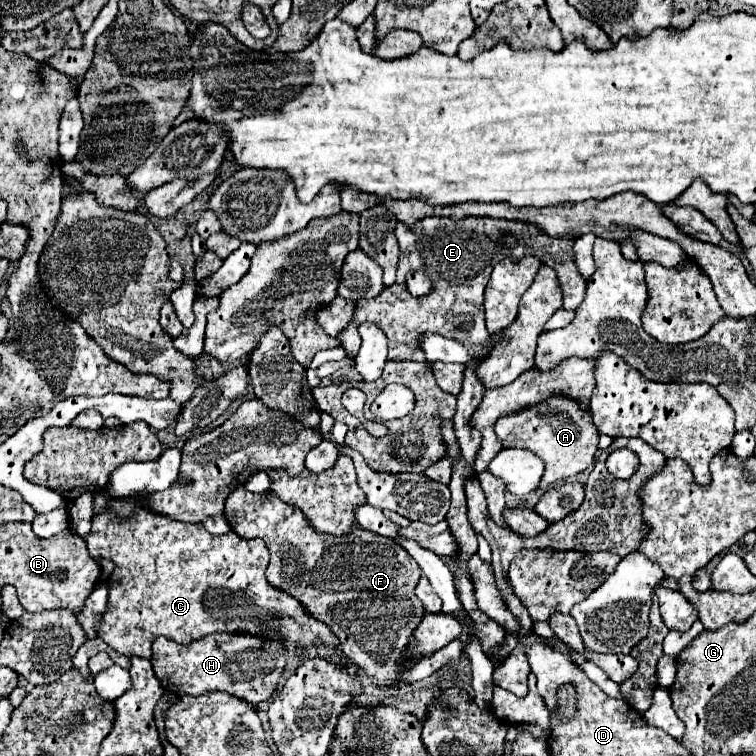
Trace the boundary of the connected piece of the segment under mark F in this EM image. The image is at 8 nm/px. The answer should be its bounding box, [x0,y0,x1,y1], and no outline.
[225,487,425,687]

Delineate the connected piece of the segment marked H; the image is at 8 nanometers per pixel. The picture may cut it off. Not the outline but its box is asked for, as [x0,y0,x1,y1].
[151,633,287,705]

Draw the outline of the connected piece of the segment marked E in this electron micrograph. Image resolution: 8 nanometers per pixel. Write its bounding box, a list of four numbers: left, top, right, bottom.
[339,217,585,361]

